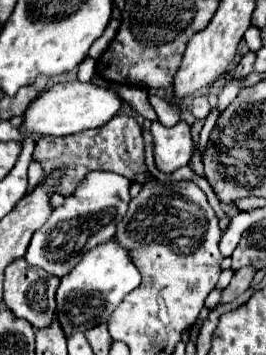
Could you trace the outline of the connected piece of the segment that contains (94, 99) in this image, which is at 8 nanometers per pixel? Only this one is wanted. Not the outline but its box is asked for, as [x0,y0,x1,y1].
[22,81,122,137]

